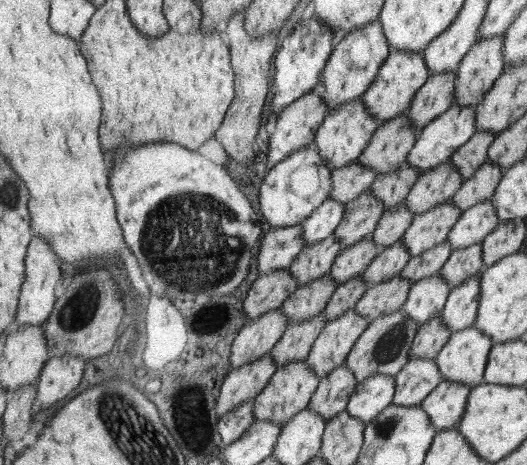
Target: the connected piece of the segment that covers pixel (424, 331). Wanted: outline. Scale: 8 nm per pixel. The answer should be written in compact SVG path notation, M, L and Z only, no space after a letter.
M442 315L421 325L410 351L410 359L436 359L452 335L453 331L446 326Z

